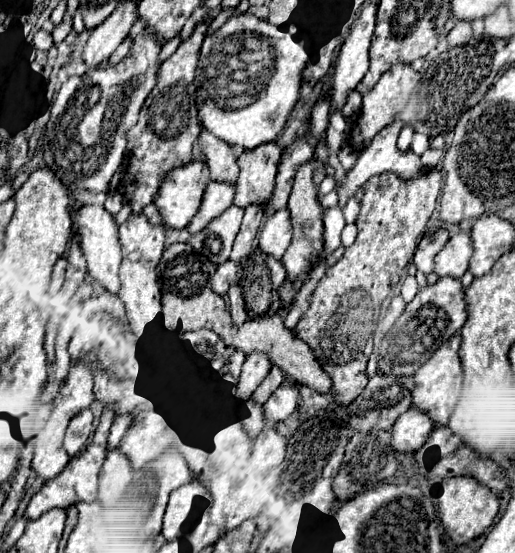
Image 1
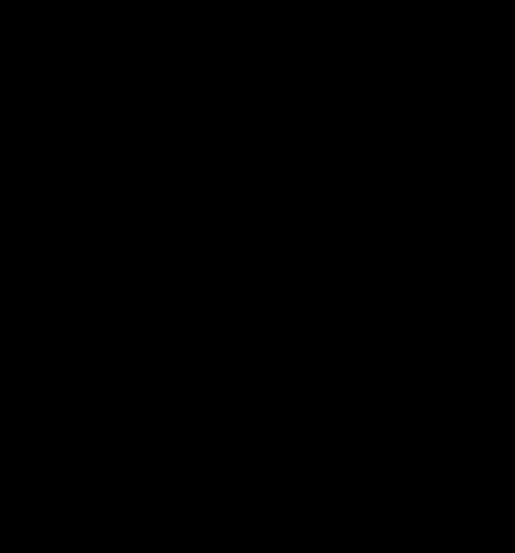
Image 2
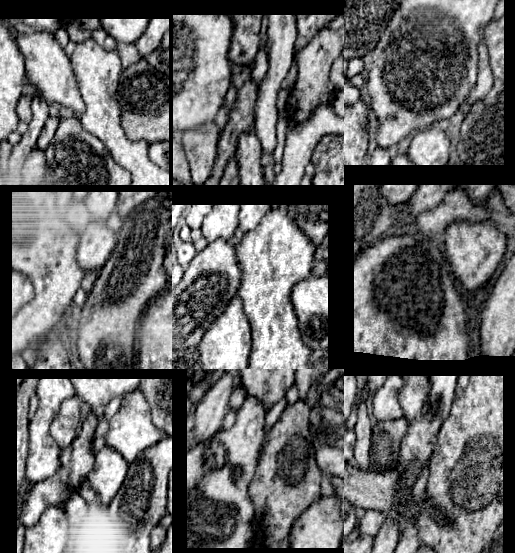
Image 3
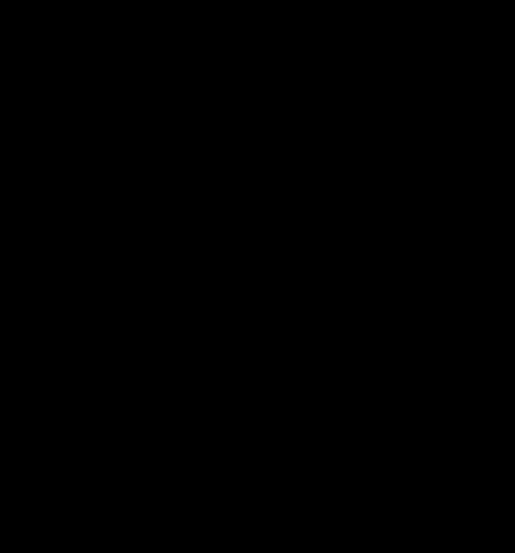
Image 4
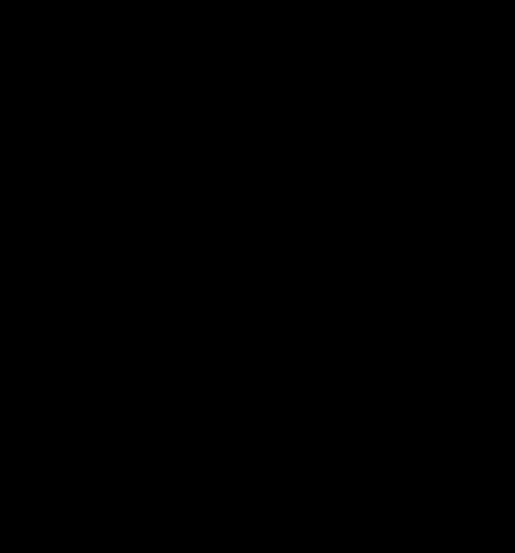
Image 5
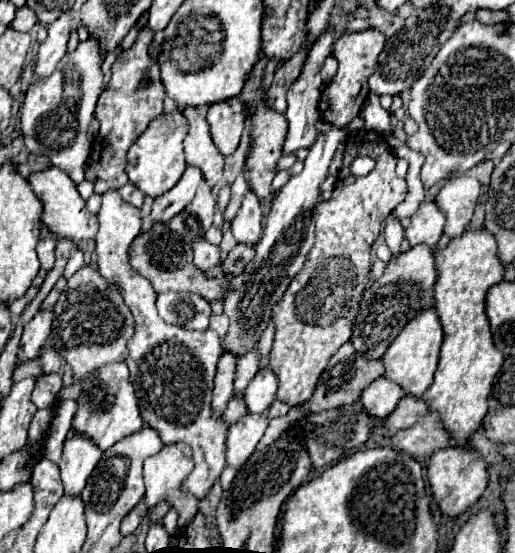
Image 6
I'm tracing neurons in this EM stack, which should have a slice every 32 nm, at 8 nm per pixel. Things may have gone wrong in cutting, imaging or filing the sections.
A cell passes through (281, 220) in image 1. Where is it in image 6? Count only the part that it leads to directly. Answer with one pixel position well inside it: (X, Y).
(247, 229)

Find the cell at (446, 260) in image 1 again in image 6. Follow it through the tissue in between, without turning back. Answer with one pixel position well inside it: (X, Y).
(427, 227)

